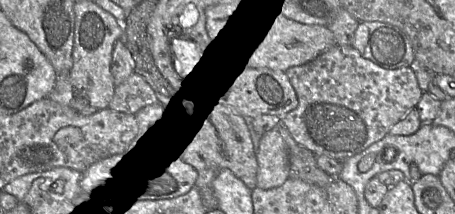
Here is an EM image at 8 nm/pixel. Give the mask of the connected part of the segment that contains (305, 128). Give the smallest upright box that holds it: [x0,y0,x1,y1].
[281,44,424,161]

